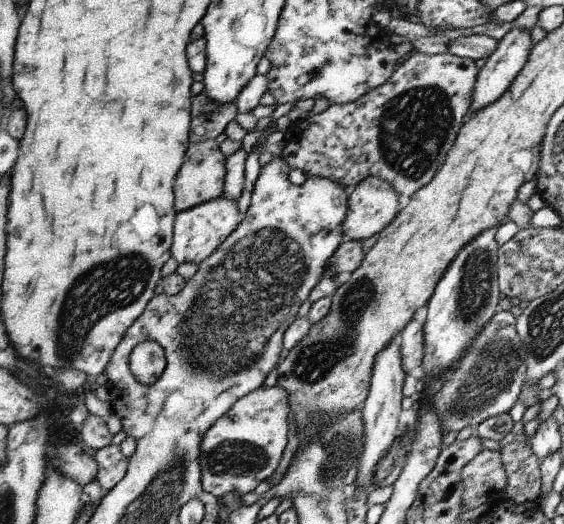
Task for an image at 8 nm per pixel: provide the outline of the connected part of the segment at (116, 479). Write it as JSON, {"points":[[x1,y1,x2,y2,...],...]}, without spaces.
{"points":[[114,444,103,447,95,453,99,474,97,481,104,492,117,487,127,474,127,459,122,455,120,447]]}

